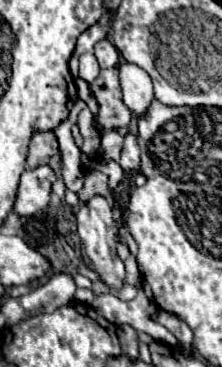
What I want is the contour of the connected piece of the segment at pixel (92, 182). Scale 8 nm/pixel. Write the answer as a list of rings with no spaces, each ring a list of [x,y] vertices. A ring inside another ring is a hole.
[[[100,171],[85,175],[83,187],[77,195],[78,198],[84,202],[87,202],[95,195],[104,196],[108,200],[113,198],[112,193],[108,188],[107,176]]]

